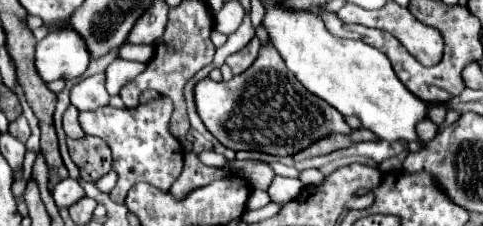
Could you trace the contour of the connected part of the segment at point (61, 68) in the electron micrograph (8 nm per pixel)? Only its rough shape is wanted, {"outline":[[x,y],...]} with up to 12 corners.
{"outline":[[70,28],[36,44],[44,82],[78,78],[90,54]]}

